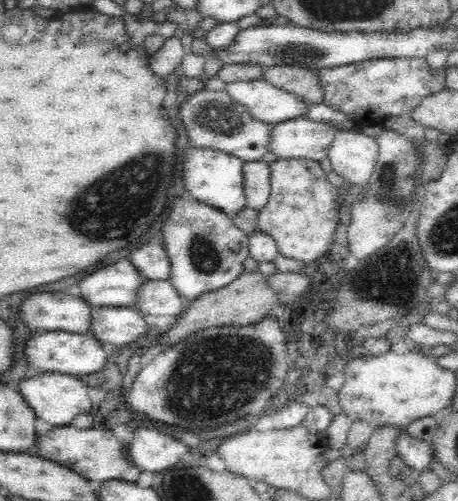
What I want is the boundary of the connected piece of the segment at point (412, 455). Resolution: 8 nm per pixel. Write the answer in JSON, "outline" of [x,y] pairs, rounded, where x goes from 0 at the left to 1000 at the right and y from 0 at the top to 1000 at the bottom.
{"outline":[[[884,852],[871,858],[862,874],[867,908],[873,910],[889,934],[919,942],[941,930],[941,886],[928,882],[921,874],[906,874],[893,866]]]}

